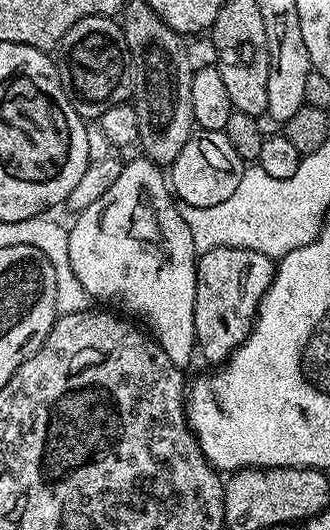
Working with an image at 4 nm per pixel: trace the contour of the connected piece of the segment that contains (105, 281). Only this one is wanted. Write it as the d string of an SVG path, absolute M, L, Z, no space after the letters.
M140 159L128 161L124 165L119 178L115 178L111 185L111 190L107 190L99 202L91 202L87 210L76 213L74 220L77 221L68 225L67 254L71 254L71 270L75 270L79 282L83 282L83 290L87 290L87 294L96 303L97 300L101 303L98 305L108 306L140 322L147 329L148 335L156 340L163 354L167 354L167 358L171 358L177 368L185 370L193 356L195 360L197 352L195 286L199 254L166 173L164 176L161 173L164 171L152 160Z

